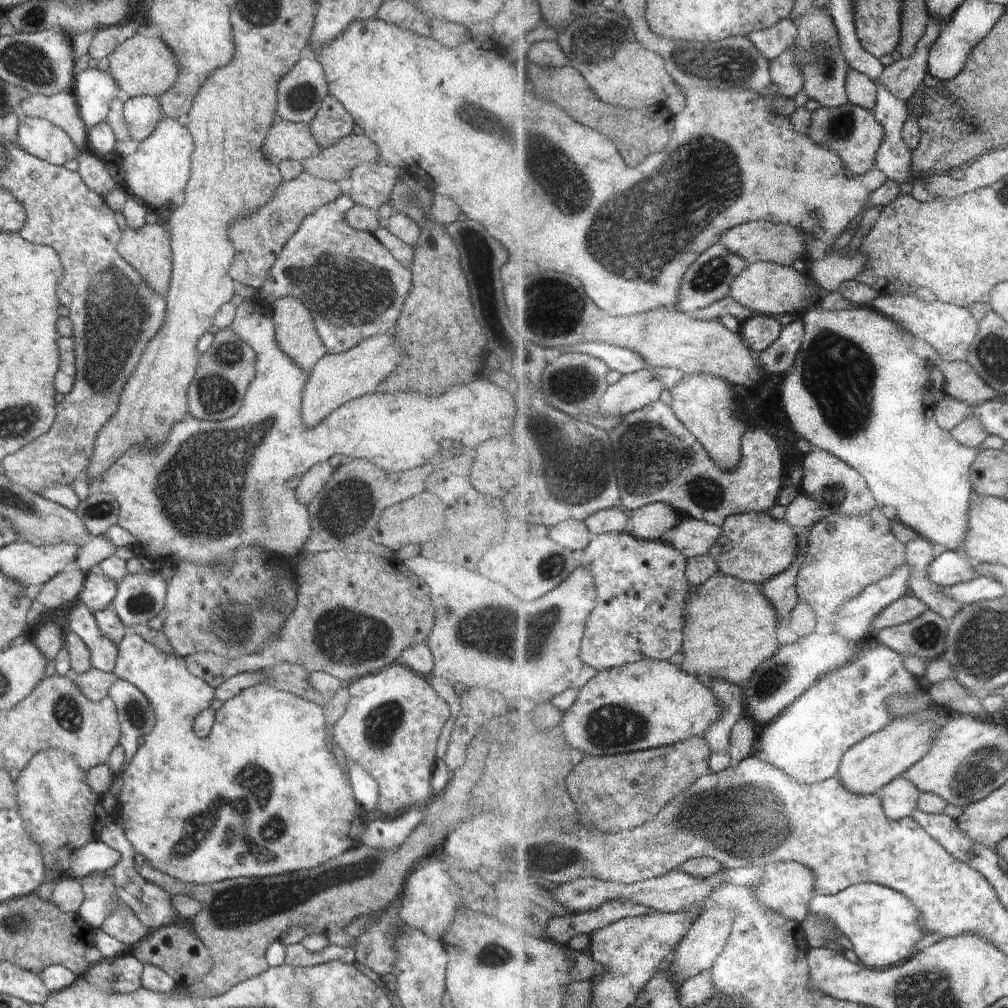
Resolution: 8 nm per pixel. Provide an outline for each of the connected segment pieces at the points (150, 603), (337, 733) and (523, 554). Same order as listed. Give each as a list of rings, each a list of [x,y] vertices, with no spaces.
[[[143,569],[138,574],[126,573],[126,576],[117,583],[117,593],[110,608],[118,615],[126,629],[147,624],[165,608],[167,582],[163,579],[162,574],[160,570]]]
[[[396,664],[388,665],[384,670],[378,671],[374,674],[369,674],[363,676],[362,678],[358,678],[355,681],[352,681],[348,684],[349,692],[350,692],[350,702],[346,709],[345,714],[340,718],[334,725],[333,728],[333,736],[334,740],[337,743],[337,746],[342,749],[342,752],[352,760],[356,760],[356,764],[362,768],[372,777],[379,786],[379,798],[377,802],[376,809],[383,812],[385,818],[392,818],[400,816],[403,812],[406,812],[410,807],[418,807],[422,809],[423,806],[432,798],[435,794],[435,790],[433,789],[433,776],[432,769],[430,764],[432,764],[432,760],[437,757],[436,750],[436,740],[438,740],[438,736],[440,736],[440,730],[442,730],[442,726],[444,726],[444,722],[450,718],[450,710],[448,710],[448,704],[430,688],[430,683],[422,676],[420,676],[417,672],[410,670],[405,666],[396,666]]]
[[[532,538],[532,540],[520,540],[514,544],[500,544],[492,546],[480,564],[480,574],[500,582],[506,586],[514,596],[538,600],[558,588],[566,578],[570,578],[578,568],[578,560],[573,550],[560,546],[552,538]]]

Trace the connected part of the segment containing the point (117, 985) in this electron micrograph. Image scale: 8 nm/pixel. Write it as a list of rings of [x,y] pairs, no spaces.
[[[118,955],[112,960],[113,962],[113,979],[111,988],[121,993],[133,993],[142,987],[144,975],[144,964],[142,964],[134,955]]]

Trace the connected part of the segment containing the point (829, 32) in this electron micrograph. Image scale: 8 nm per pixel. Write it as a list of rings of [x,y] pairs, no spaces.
[[[818,8],[812,14],[803,15],[797,24],[799,35],[794,50],[797,64],[806,77],[806,92],[822,107],[841,107],[848,104],[850,100],[847,80],[852,68],[844,55],[841,36],[832,13],[829,9]]]

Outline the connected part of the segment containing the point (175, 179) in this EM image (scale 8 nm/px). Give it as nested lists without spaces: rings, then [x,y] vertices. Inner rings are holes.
[[[164,116],[156,130],[142,141],[137,152],[125,160],[125,188],[149,210],[166,206],[178,194],[185,192],[191,175],[191,156],[195,149],[193,136],[185,125]]]

